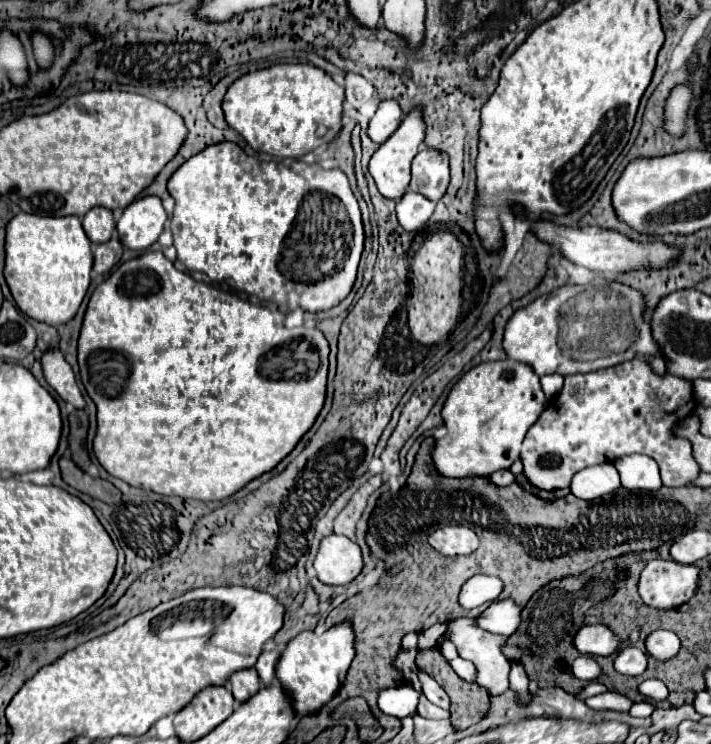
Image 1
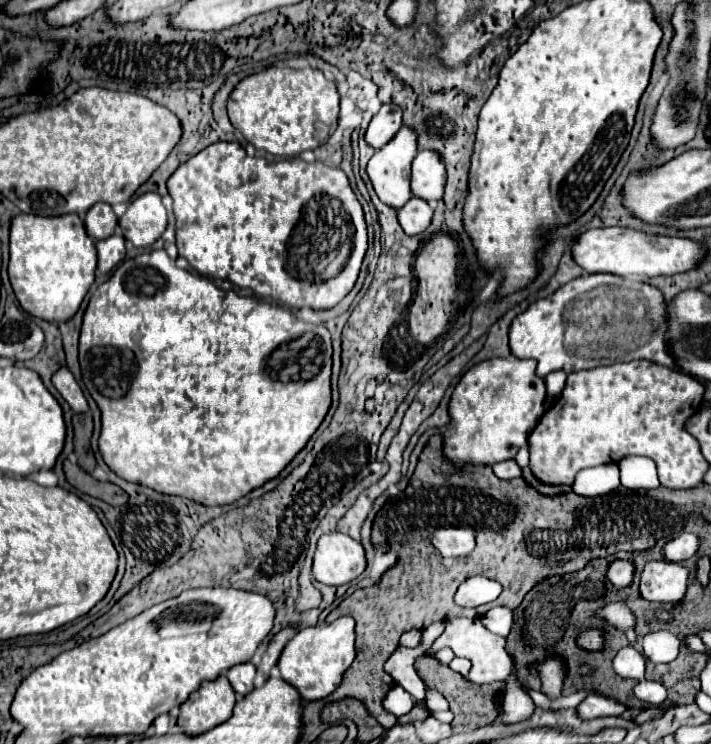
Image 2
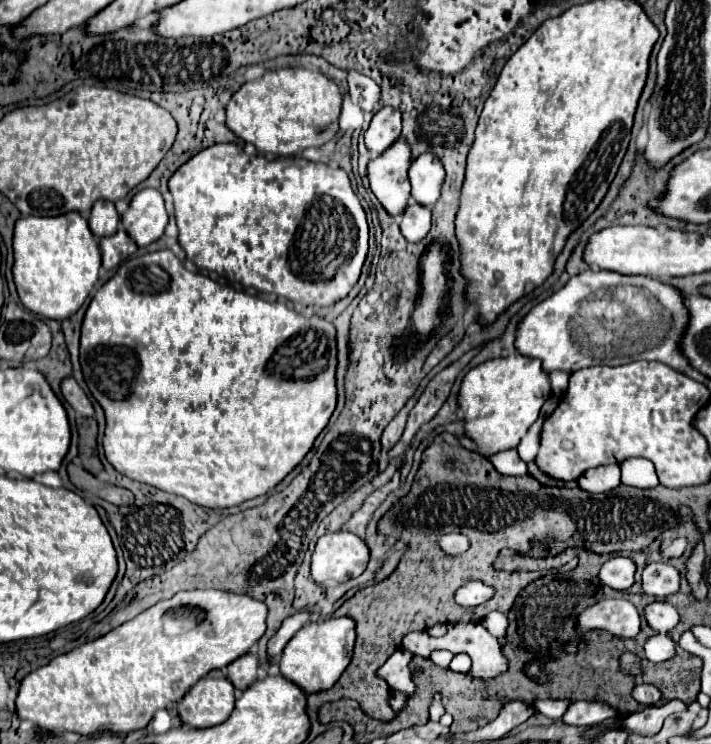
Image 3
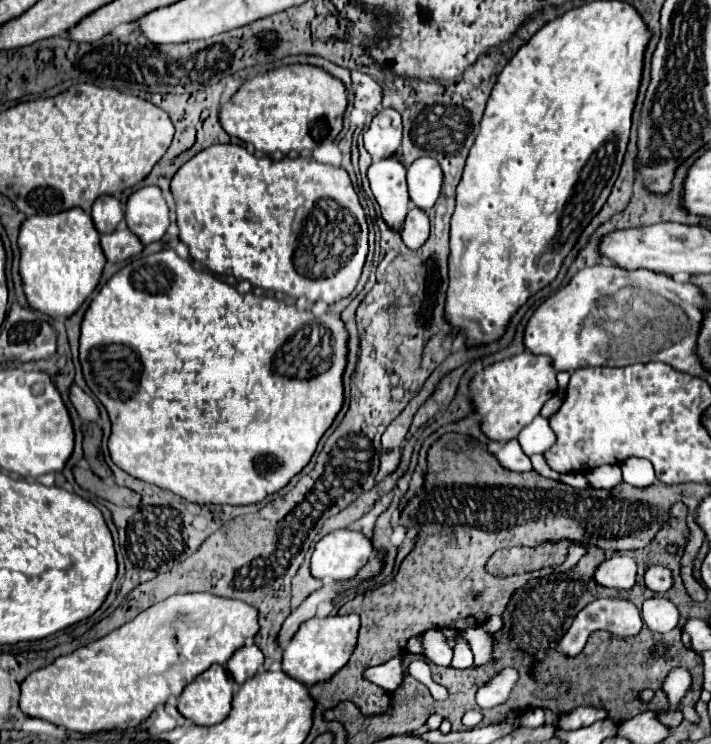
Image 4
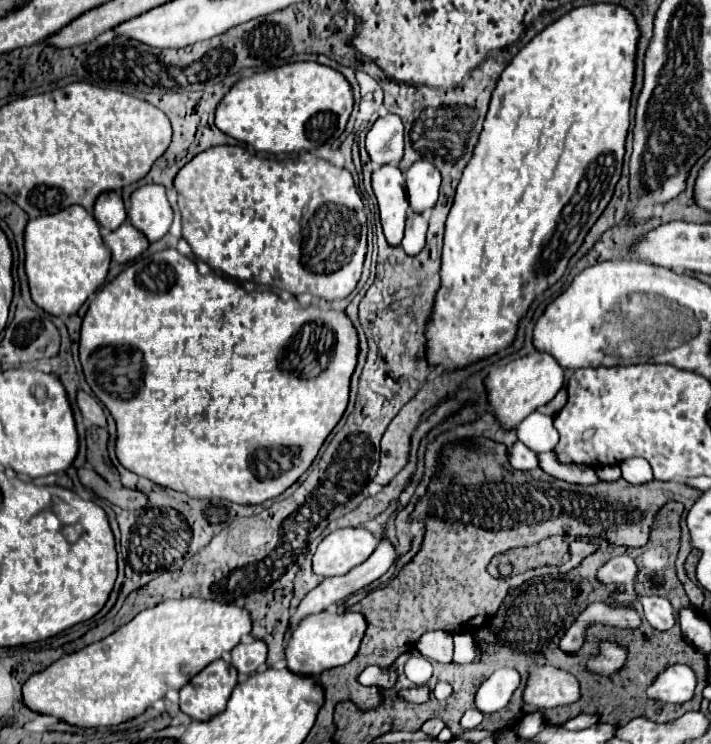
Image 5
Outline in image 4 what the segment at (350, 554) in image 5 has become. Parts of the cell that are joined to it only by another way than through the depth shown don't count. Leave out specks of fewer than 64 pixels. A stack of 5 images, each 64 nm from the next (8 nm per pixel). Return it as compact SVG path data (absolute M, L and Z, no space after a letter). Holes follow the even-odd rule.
M334 530L326 534L312 554L312 576L320 580L348 580L372 556L372 540L356 530Z

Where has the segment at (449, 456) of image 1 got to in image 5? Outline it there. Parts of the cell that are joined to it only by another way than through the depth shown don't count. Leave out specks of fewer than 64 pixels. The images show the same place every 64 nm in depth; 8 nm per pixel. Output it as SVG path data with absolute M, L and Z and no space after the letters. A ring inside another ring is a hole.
M534 350L532 354L522 356L522 358L510 362L506 366L494 370L486 378L492 412L504 424L504 428L514 428L532 410L536 410L542 404L548 404L564 388L564 378L566 378L566 370L548 352Z

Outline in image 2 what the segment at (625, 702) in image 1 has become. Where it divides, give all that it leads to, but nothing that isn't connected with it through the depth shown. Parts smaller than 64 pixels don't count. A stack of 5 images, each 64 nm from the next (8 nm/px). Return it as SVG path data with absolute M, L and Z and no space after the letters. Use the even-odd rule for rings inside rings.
M592 694L586 696L580 704L578 704L578 718L580 720L591 720L598 717L605 716L620 716L626 711L626 707L612 698L600 696L600 694ZM610 700L610 704L608 704Z

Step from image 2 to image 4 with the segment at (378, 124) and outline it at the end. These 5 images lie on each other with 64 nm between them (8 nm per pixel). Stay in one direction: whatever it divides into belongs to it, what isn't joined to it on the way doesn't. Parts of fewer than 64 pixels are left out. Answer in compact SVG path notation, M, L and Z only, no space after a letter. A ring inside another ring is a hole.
M382 110L372 120L368 132L364 134L364 148L370 152L372 160L384 160L396 156L402 142L402 120L396 110Z

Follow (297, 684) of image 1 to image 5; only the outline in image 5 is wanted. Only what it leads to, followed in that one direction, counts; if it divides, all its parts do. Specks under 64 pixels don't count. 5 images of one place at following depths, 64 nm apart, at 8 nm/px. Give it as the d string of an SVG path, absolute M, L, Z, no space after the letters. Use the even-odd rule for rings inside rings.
M320 612L320 614L310 614L298 622L298 626L293 629L291 639L285 647L285 659L288 668L298 674L320 674L326 668L334 668L340 664L350 662L364 638L366 632L366 618L358 612L344 612L344 614L330 614L330 612Z

